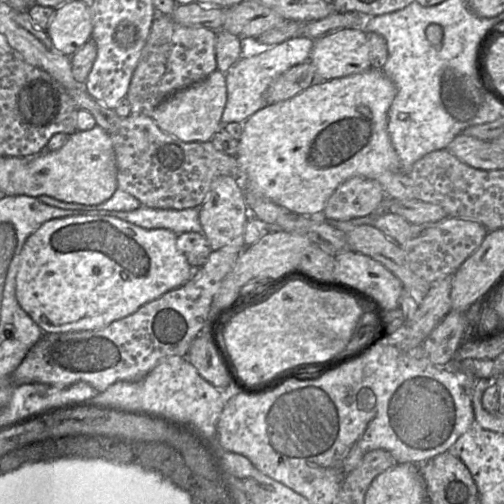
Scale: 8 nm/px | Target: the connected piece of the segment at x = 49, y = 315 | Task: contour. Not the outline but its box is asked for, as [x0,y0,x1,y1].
[16,215,195,333]

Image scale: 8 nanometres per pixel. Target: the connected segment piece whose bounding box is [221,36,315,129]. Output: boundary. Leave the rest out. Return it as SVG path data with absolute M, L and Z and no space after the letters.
M309 36L290 38L269 49L253 49L235 62L225 73L227 100L221 116L221 129L231 122L243 123L256 111L270 105L265 99L269 85L291 67L308 61L314 42Z

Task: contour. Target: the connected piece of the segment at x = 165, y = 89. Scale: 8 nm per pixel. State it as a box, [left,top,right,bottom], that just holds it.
[127,14,216,116]

